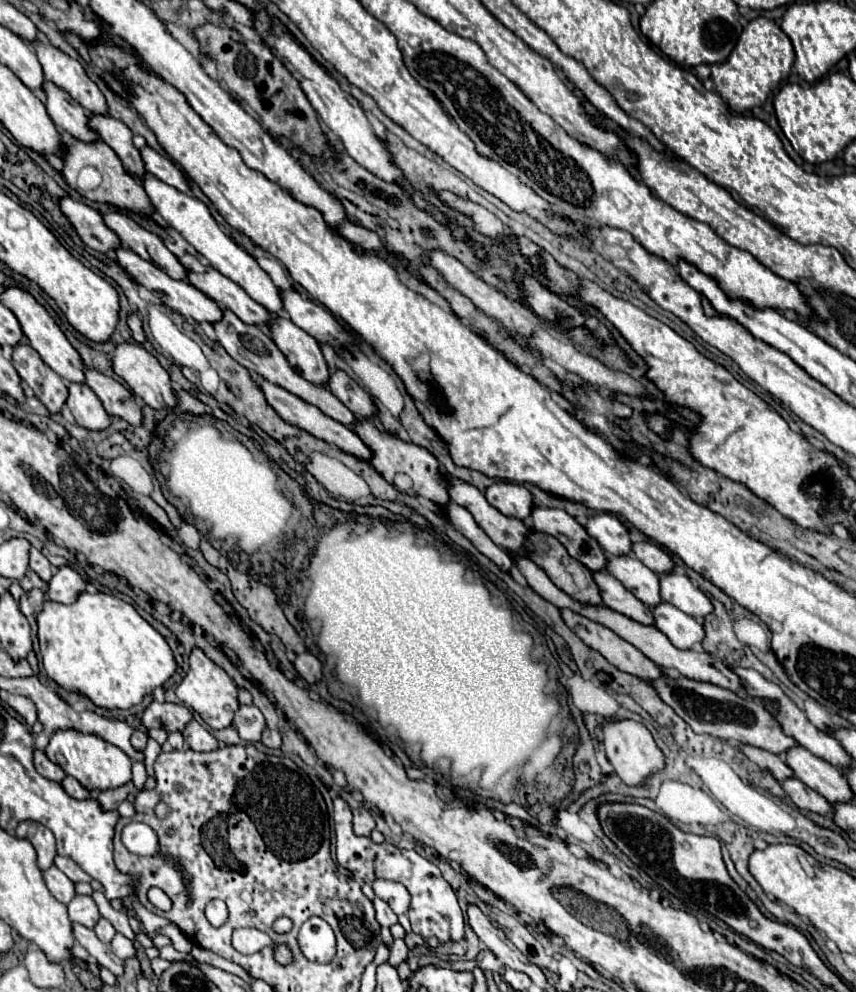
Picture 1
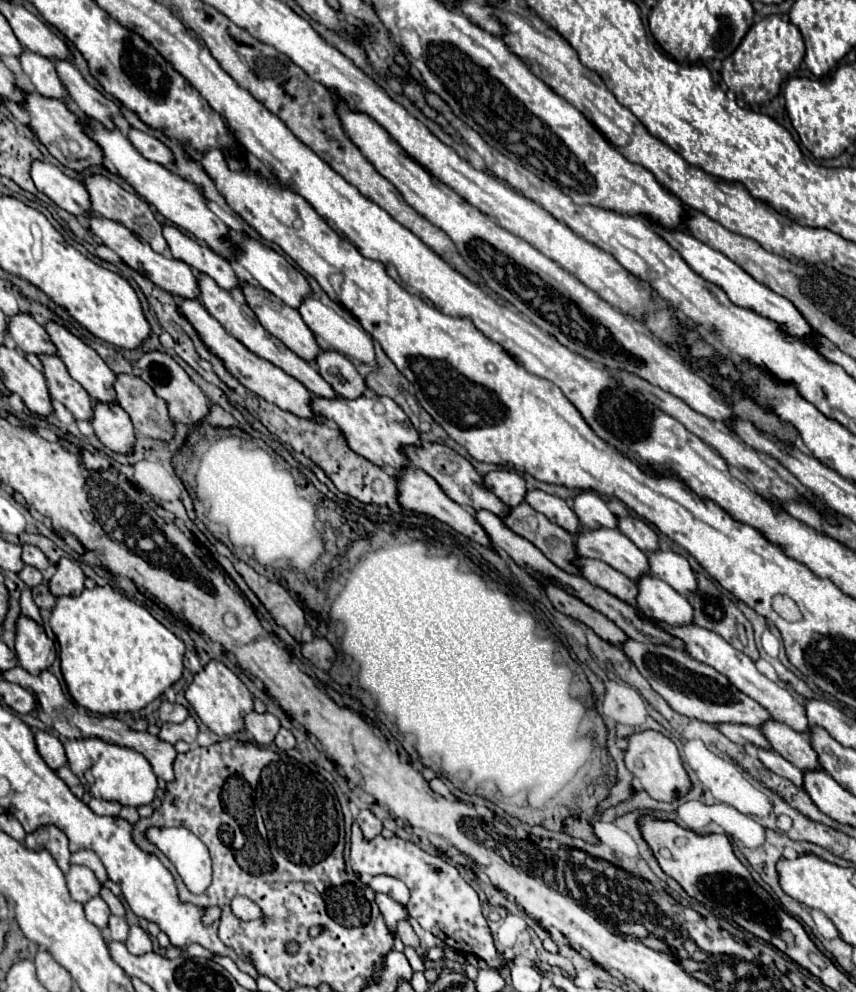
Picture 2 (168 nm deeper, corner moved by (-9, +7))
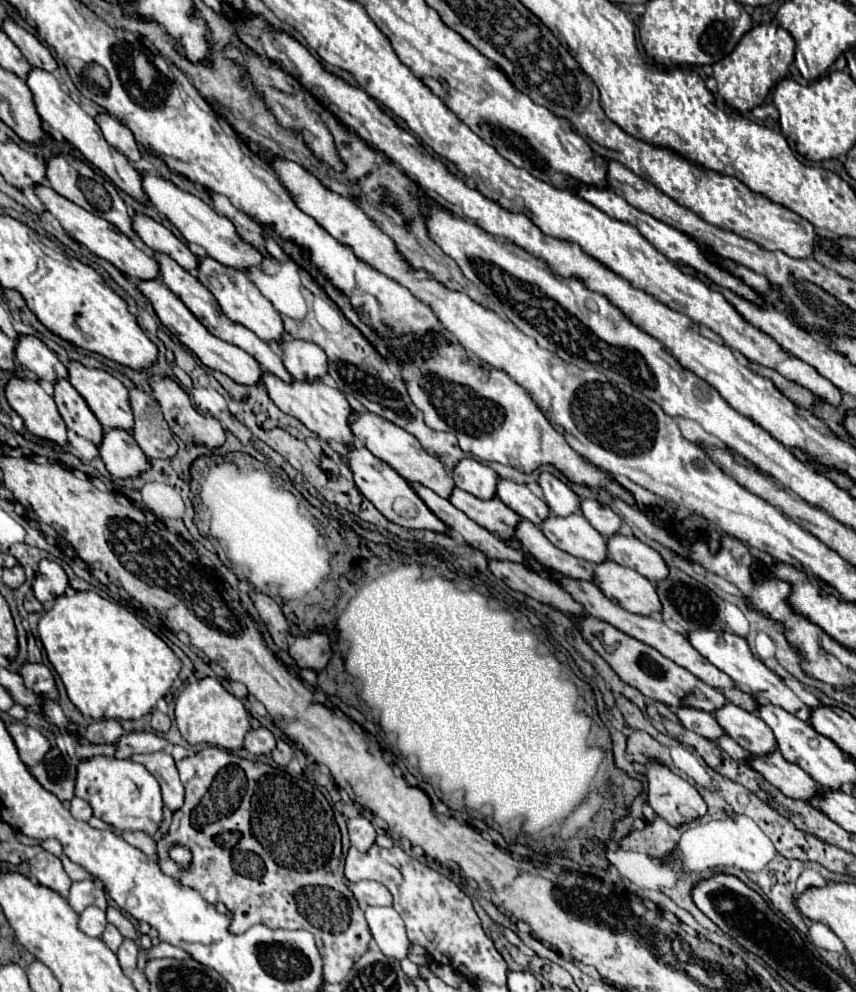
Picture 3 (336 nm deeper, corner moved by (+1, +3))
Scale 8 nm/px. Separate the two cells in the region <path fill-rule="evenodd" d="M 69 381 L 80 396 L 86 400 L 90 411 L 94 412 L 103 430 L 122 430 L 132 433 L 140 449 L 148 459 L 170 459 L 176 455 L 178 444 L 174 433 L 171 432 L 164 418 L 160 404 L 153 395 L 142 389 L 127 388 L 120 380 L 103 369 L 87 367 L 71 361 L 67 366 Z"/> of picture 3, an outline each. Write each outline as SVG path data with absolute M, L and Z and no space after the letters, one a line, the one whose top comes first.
M71 361L67 366L69 381L80 396L86 400L90 411L94 412L103 430L122 430L133 433L134 431L134 413L129 397L129 389L120 380L103 369L87 367L78 362Z
M129 389L134 413L132 436L148 459L170 459L176 455L178 444L164 418L160 404L142 389Z

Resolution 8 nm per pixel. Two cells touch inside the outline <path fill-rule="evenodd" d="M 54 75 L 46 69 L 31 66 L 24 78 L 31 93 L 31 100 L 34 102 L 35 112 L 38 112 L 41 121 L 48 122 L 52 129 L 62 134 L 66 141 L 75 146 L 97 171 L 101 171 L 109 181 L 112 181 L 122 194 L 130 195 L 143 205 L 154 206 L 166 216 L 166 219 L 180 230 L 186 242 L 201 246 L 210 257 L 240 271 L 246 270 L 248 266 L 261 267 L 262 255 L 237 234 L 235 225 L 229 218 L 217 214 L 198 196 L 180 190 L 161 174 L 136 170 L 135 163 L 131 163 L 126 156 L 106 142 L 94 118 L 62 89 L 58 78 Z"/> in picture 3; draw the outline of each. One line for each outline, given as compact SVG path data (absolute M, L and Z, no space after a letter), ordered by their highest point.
M31 66L24 78L31 93L31 100L34 102L35 112L38 112L41 121L48 122L52 129L54 128L62 134L66 141L75 146L81 152L83 158L88 160L97 171L101 171L109 181L112 181L122 194L130 195L131 198L143 205L150 205L150 201L142 189L139 171L136 170L135 163L131 163L130 160L126 159L126 156L106 142L94 118L89 116L62 89L58 78L54 75L53 72L46 69Z
M141 170L139 177L150 205L166 216L166 219L180 230L186 242L201 246L210 257L214 257L222 264L238 268L240 271L246 270L248 266L261 267L262 255L237 234L235 225L229 218L220 215L220 213L217 214L198 196L180 190L178 186L165 179L161 174Z

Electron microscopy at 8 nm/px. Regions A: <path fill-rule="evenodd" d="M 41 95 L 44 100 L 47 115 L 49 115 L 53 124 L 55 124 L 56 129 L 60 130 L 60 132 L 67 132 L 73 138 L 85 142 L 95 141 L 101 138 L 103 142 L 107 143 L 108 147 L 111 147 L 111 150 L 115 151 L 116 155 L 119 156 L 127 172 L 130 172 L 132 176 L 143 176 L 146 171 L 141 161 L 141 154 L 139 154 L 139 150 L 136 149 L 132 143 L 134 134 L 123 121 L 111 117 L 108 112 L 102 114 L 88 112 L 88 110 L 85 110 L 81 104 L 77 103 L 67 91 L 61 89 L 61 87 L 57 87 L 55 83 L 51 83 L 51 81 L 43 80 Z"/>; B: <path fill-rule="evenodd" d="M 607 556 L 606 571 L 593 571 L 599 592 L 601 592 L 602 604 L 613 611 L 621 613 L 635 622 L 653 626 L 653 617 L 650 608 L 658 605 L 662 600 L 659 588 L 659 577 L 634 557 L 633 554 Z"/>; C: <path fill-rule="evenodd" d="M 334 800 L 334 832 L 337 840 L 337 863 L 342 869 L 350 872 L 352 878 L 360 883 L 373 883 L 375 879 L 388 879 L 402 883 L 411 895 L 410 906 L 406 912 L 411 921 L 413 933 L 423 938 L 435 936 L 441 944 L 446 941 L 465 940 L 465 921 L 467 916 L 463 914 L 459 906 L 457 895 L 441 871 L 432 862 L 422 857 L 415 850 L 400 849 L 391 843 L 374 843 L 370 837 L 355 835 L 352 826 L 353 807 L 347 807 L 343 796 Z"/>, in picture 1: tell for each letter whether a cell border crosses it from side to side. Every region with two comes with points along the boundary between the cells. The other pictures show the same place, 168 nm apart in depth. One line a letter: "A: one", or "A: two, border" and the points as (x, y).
A: two, border (88, 112), (88, 125), (100, 137)
B: two, border (606, 572), (612, 574), (649, 608)
C: one

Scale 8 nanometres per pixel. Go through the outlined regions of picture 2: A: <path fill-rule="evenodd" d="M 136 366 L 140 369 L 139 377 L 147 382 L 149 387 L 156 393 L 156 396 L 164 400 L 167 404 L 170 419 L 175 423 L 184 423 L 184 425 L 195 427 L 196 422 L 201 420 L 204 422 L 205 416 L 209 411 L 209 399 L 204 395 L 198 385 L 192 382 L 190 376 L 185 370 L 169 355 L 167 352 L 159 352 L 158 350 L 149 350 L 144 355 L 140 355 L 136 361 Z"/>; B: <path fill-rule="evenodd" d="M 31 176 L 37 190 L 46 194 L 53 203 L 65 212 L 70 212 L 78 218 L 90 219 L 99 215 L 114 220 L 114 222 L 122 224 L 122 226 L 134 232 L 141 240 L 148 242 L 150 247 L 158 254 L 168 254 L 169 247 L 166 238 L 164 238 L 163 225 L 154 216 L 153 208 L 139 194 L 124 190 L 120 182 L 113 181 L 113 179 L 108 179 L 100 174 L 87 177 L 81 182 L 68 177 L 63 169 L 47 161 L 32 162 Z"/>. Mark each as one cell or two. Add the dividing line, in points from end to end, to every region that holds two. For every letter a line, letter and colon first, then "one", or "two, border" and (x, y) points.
A: one
B: two, border (83, 182), (91, 202), (91, 207), (97, 214)

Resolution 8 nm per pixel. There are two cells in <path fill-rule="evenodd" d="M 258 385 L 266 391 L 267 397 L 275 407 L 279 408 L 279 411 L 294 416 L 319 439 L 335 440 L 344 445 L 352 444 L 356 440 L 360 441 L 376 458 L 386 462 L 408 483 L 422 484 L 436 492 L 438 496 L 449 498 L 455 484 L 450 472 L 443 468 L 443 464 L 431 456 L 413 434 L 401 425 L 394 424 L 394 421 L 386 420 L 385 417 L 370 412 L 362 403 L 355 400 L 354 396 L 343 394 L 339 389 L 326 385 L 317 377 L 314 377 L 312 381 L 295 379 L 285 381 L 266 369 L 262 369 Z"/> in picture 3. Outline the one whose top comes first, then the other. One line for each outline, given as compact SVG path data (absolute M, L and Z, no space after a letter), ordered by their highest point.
M262 369L258 385L262 387L263 391L266 391L267 397L275 407L279 408L279 411L285 412L286 415L294 416L295 419L299 420L299 423L304 424L319 439L324 441L328 439L335 440L344 445L352 444L352 442L356 441L347 423L347 416L350 416L351 412L350 403L342 391L326 385L322 379L314 377L312 381L295 379L285 381L281 377L274 375L274 373Z
M345 395L345 398L350 403L351 409L350 416L347 416L347 423L357 441L364 444L376 458L391 466L408 483L422 484L422 486L427 486L430 490L436 492L438 496L449 498L452 489L455 487L450 472L445 471L443 464L439 463L434 456L431 456L413 434L410 434L401 425L394 424L394 421L386 420L385 417L370 412L362 403L355 400L354 396Z

